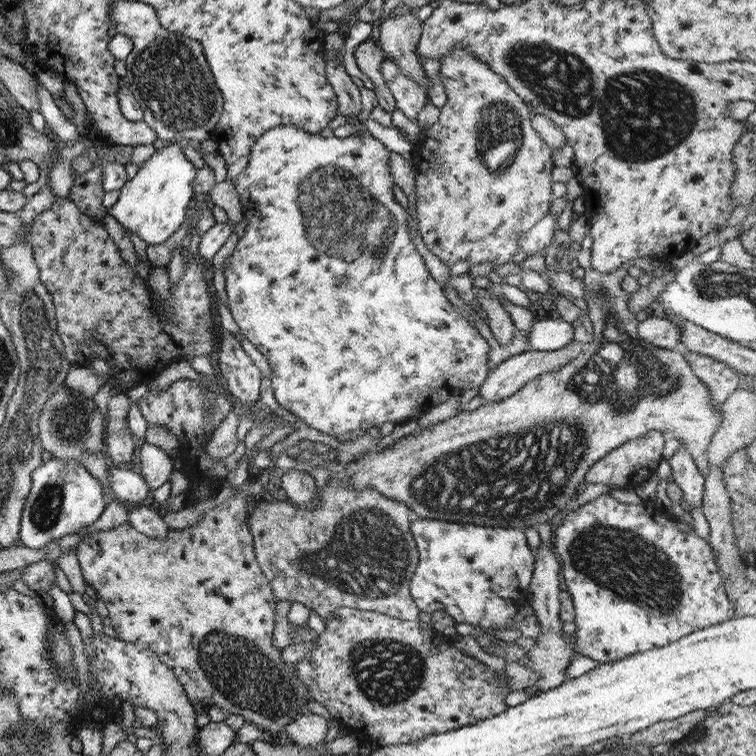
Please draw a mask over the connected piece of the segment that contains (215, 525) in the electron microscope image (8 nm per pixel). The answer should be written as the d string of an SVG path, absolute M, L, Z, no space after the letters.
M242 490L241 493L237 493L232 499L228 499L225 503L221 503L221 505L217 505L217 507L207 511L197 525L180 531L169 529L165 540L161 540L161 542L159 540L151 540L151 538L139 534L128 522L125 522L113 529L95 531L87 536L83 536L74 549L84 584L87 589L89 588L96 594L97 598L106 607L116 638L132 642L139 648L151 650L155 658L173 672L173 676L183 687L186 699L191 705L199 702L206 708L219 706L224 714L241 716L244 722L255 724L262 732L283 738L285 737L284 726L287 726L287 723L297 718L300 714L308 712L305 702L312 698L312 696L308 688L295 674L295 666L283 664L283 660L279 658L280 650L277 647L273 647L273 642L271 641L273 626L275 626L275 605L277 602L273 598L273 592L271 592L271 586L267 582L267 577L263 575L257 560L255 560L252 535L249 527L247 527L246 520L247 502L249 502L250 498L251 496Z

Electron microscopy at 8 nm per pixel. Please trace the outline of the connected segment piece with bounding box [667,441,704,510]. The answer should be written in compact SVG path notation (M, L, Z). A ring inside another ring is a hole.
M681 441L679 443L678 449L667 461L670 466L672 482L682 492L681 504L689 510L701 506L704 474L697 470L685 445Z

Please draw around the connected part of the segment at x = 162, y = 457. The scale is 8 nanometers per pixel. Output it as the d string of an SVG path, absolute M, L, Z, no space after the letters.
M143 441L139 460L139 472L151 492L168 480L172 459L160 448Z

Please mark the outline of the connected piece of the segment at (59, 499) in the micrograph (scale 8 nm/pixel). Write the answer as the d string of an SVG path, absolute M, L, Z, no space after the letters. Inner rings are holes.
M52 457L34 468L30 479L18 533L18 540L27 548L41 549L51 541L95 523L105 508L101 484L78 461Z

